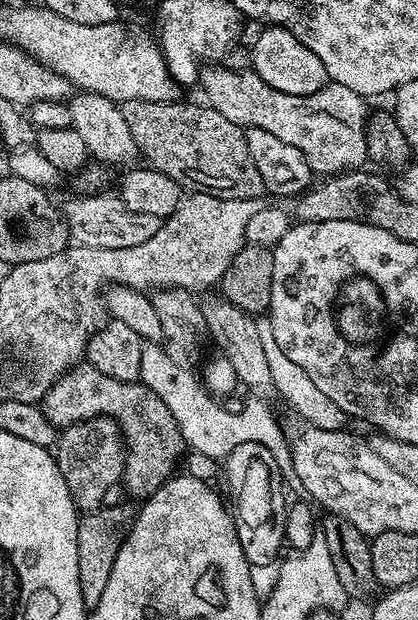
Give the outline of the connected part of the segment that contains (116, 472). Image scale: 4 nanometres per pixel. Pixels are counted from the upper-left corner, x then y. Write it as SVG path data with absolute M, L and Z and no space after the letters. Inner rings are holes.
M88 419L85 422L72 423L62 430L55 447L55 458L63 479L67 482L68 492L78 512L88 513L100 510L109 491L122 480L125 467L125 446L120 435L120 427L111 419Z

